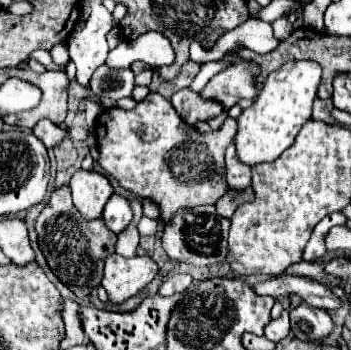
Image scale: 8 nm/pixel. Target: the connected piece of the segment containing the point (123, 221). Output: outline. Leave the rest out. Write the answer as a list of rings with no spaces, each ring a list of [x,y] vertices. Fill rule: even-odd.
[[[112,194],[112,198],[108,200],[106,208],[104,208],[104,214],[102,214],[104,222],[108,224],[108,228],[116,234],[120,234],[132,220],[132,210],[130,210],[130,204],[124,196],[118,196],[118,194]]]

